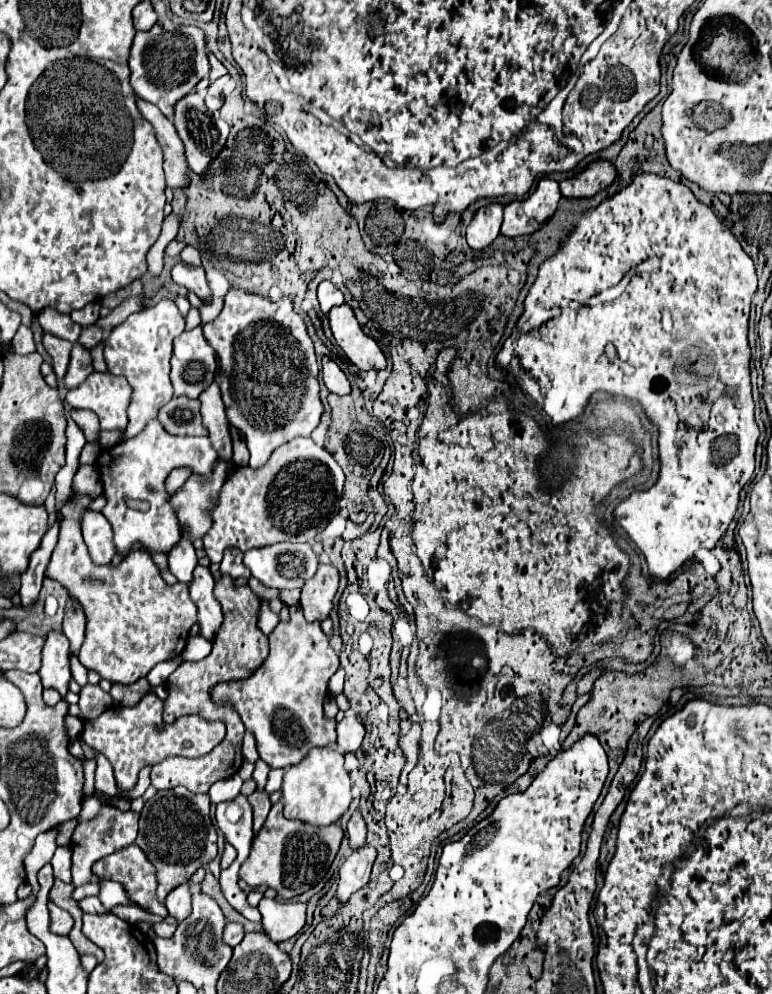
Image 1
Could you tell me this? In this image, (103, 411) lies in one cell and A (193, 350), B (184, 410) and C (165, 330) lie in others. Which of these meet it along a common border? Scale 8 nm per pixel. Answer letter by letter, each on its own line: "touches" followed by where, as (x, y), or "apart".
A: apart
B: apart
C: touches (130, 394)

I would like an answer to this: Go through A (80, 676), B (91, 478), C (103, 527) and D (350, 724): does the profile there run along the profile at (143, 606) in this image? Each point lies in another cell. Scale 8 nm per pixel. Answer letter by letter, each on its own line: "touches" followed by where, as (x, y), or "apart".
A: touches (81, 663)
B: touches (82, 495)
C: touches (86, 544)
D: apart

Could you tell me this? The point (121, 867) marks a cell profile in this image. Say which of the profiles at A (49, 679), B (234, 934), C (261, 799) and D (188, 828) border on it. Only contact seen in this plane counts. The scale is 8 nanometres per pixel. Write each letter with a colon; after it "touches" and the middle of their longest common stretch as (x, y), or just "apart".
A: apart
B: apart
C: apart
D: touches (155, 871)

